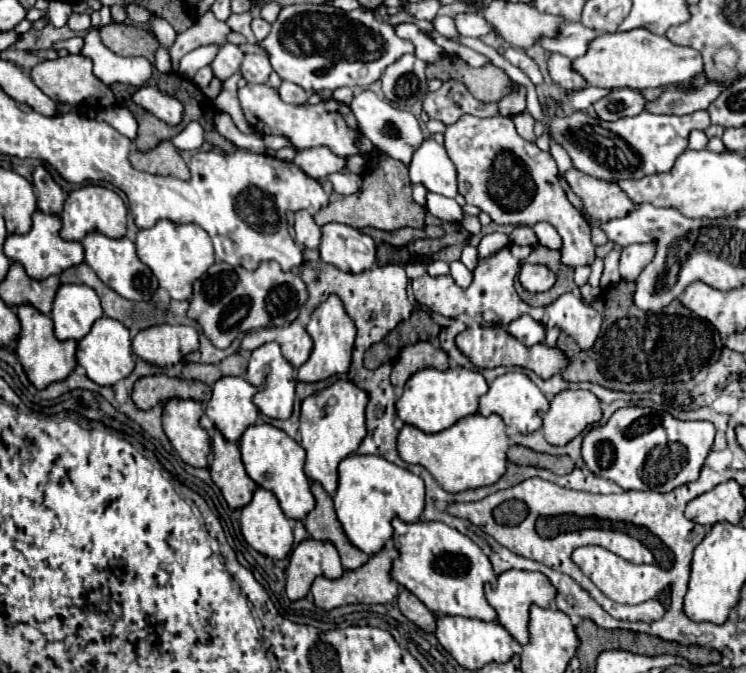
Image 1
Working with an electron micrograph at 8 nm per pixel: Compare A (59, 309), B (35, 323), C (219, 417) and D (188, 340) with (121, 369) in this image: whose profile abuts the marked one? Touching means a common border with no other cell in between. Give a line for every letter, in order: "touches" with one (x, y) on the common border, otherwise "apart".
A: touches (91, 326)
B: touches (76, 354)
C: apart
D: touches (131, 347)

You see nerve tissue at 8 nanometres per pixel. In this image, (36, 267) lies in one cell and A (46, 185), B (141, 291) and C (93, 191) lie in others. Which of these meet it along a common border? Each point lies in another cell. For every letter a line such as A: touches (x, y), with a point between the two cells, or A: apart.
A: touches (47, 212)
B: touches (83, 251)
C: touches (61, 236)

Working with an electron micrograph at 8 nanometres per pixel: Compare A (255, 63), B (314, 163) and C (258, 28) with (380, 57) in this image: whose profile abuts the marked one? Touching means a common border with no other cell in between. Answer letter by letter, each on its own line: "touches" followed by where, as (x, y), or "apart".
A: touches (268, 58)
B: apart
C: touches (266, 35)

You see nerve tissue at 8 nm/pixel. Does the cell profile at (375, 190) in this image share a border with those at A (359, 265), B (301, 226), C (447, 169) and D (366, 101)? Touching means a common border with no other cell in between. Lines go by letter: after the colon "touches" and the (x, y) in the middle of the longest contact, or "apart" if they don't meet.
A: touches (343, 223)
B: touches (315, 222)
C: touches (409, 176)
D: touches (396, 159)

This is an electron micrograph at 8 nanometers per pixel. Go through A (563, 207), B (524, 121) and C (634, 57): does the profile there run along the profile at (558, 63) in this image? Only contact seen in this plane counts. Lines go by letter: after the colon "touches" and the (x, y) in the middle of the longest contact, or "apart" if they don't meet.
A: apart
B: apart
C: touches (579, 73)

